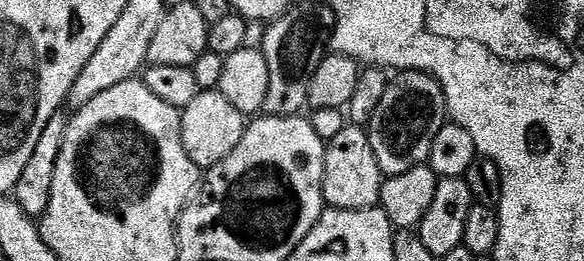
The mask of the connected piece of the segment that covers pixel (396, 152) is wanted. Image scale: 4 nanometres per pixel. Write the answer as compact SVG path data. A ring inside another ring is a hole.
M420 69L400 72L390 82L387 93L383 93L379 109L375 109L367 124L371 149L375 153L375 161L379 161L379 169L390 176L428 164L435 137L439 137L446 125L445 91L437 80Z

